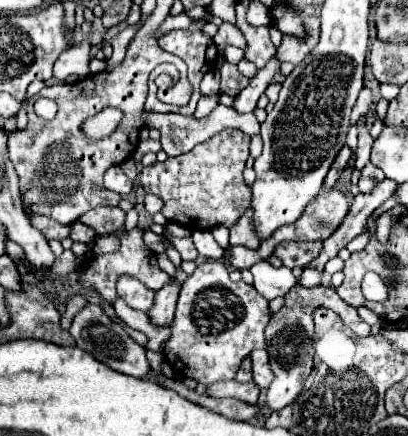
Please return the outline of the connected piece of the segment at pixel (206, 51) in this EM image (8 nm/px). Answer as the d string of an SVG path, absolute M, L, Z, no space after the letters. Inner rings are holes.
M196 21L192 25L192 29L170 31L158 39L158 45L164 51L178 55L188 65L188 81L192 85L192 97L190 97L188 105L178 107L178 113L186 113L186 115L194 113L196 103L200 99L198 85L200 85L204 73L214 67L214 61L218 55L218 49L216 49L212 37L206 37L202 33L202 25L204 25L202 21Z

